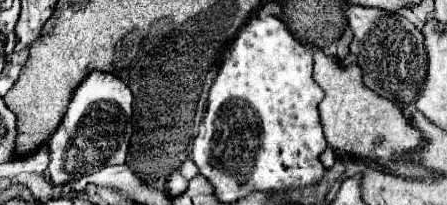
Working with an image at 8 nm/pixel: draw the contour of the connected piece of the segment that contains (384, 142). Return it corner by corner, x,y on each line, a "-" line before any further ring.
314,48
314,80
326,94
318,110
330,148
340,154
344,152
370,162
382,162
404,176
430,176
428,170
416,168
406,162
408,152
416,150
422,144
422,134
410,126
410,122
394,102
378,96
368,86
364,86
362,70
358,64
342,68
334,58

